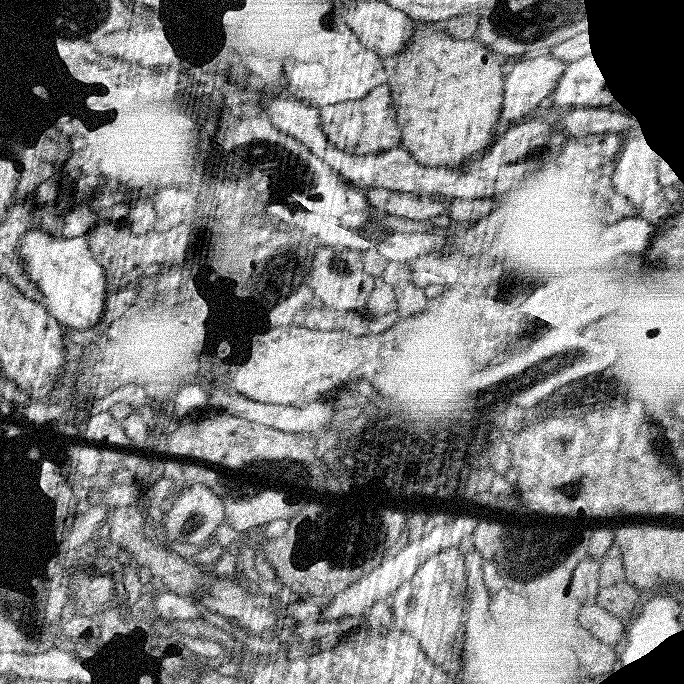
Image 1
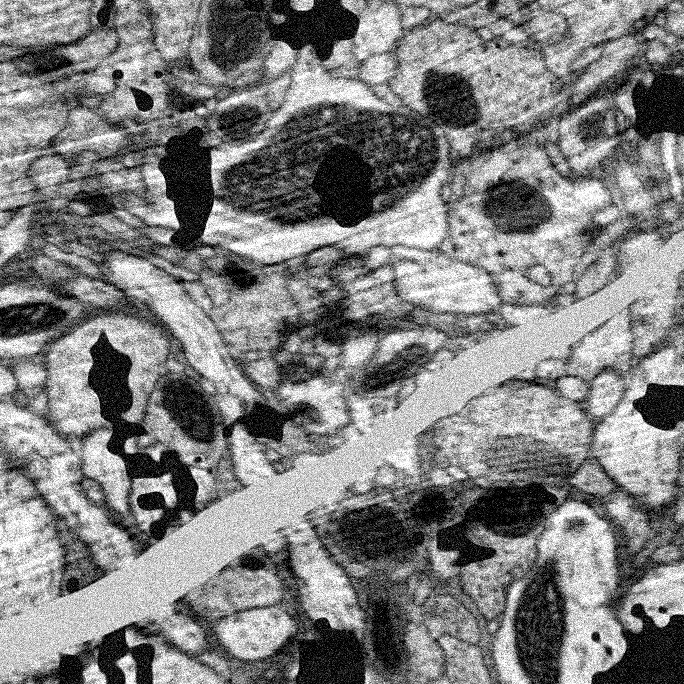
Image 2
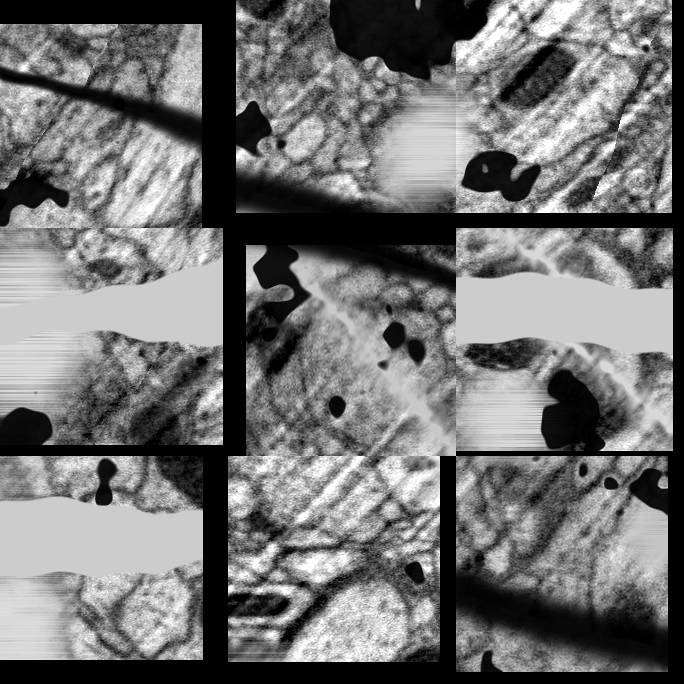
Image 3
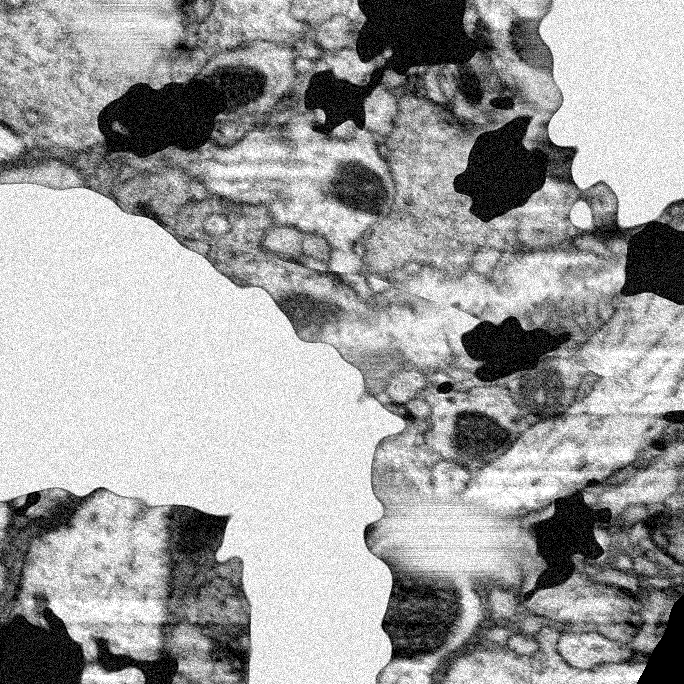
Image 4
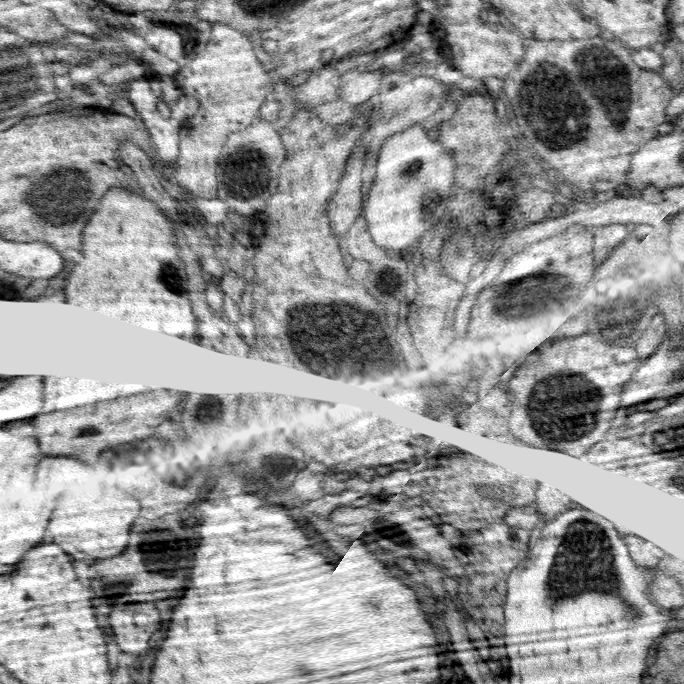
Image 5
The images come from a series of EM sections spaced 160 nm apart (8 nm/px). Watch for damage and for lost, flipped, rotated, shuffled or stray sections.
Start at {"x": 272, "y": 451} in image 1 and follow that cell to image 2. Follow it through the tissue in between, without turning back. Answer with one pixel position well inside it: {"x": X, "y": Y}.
{"x": 510, "y": 208}

